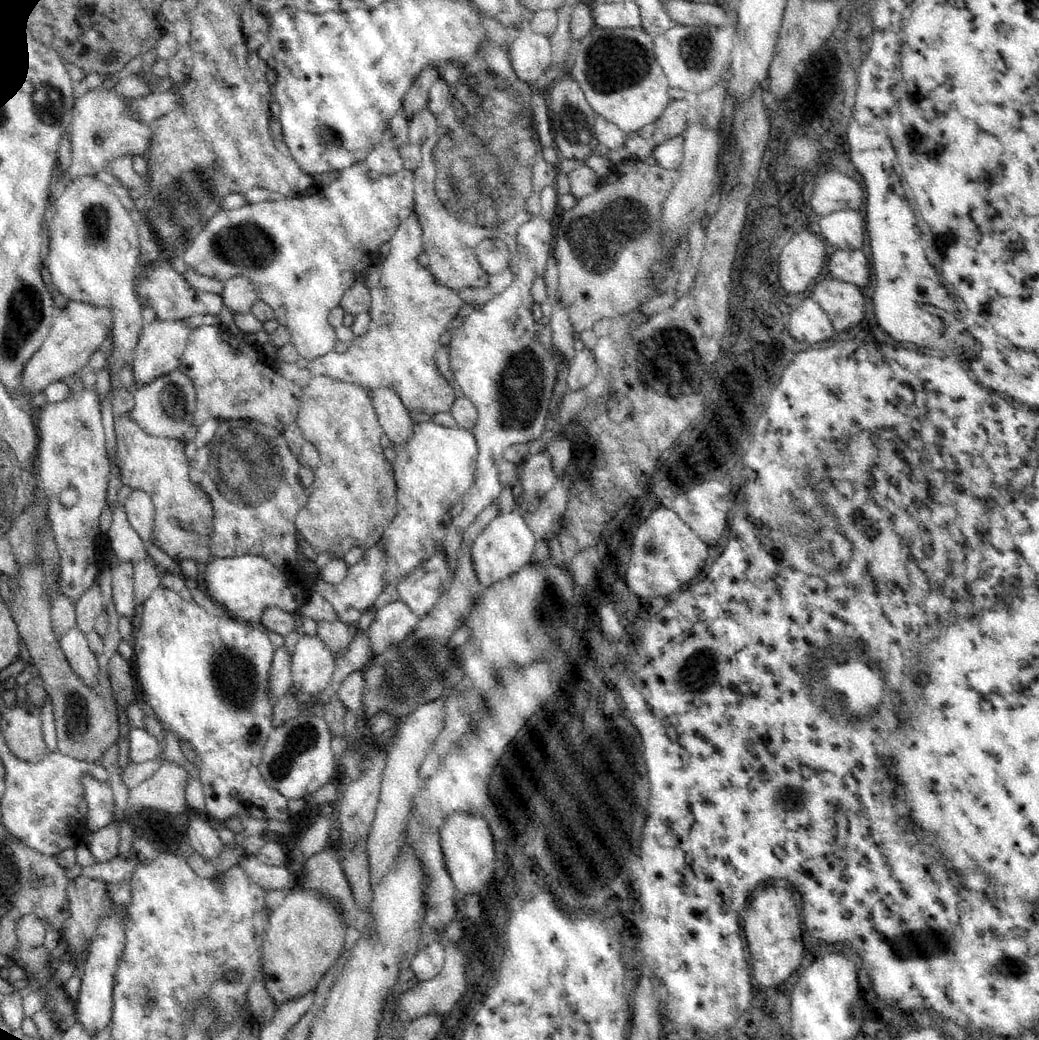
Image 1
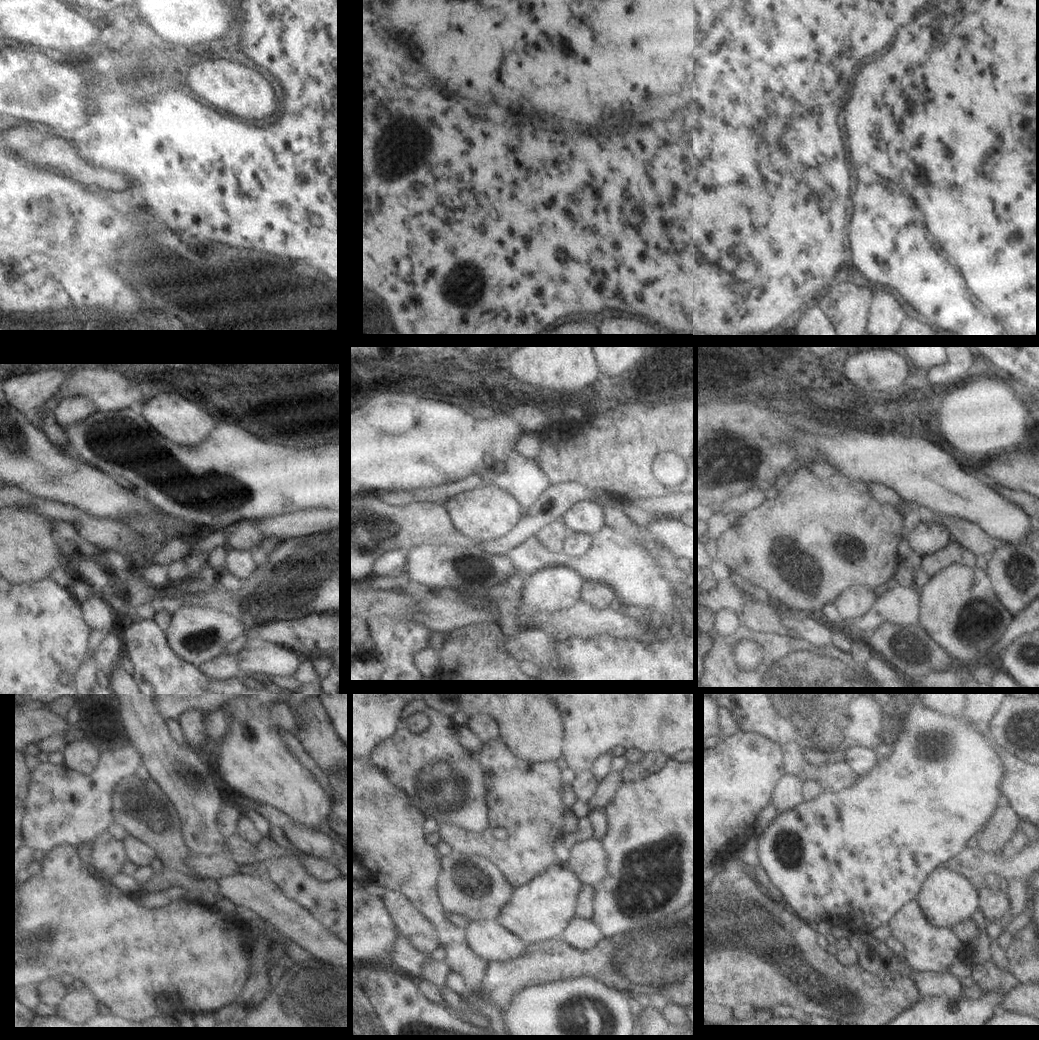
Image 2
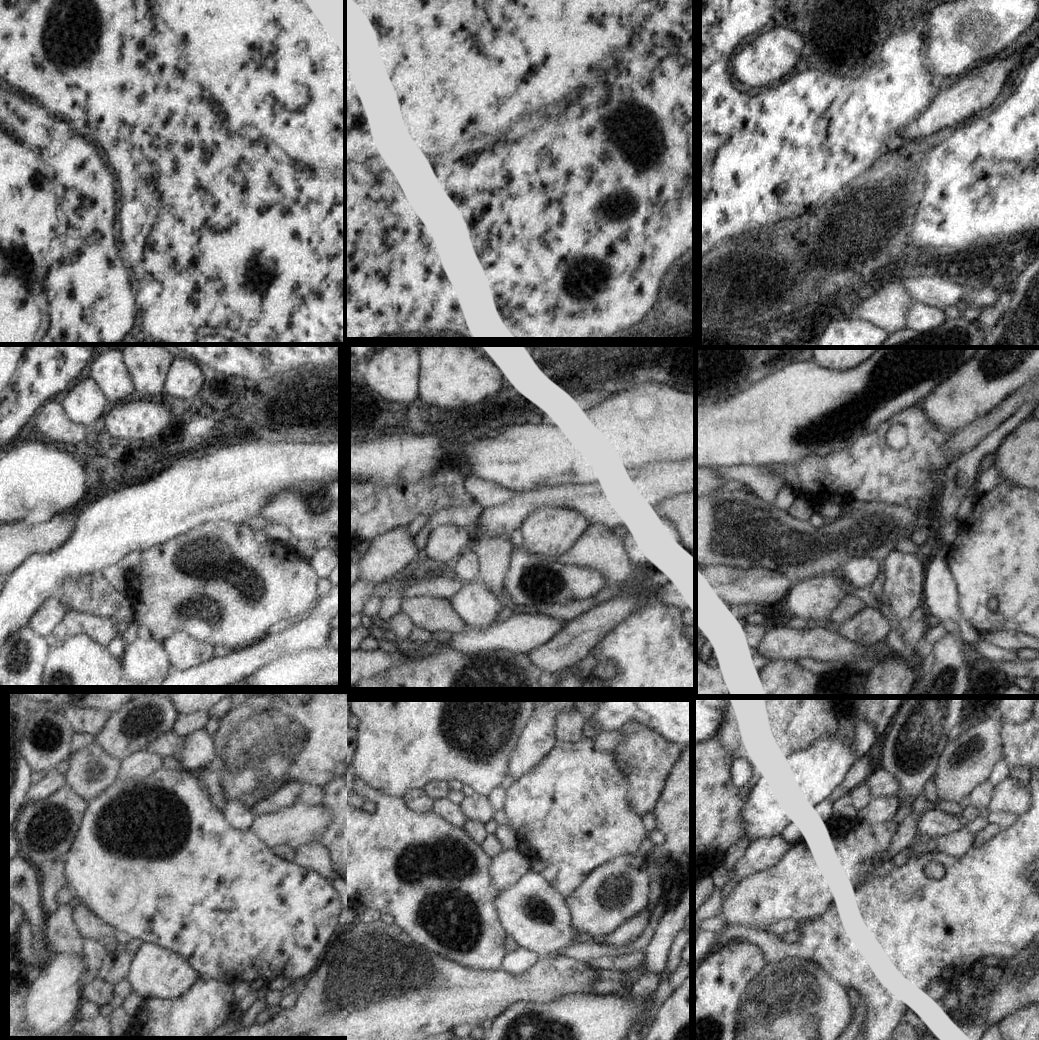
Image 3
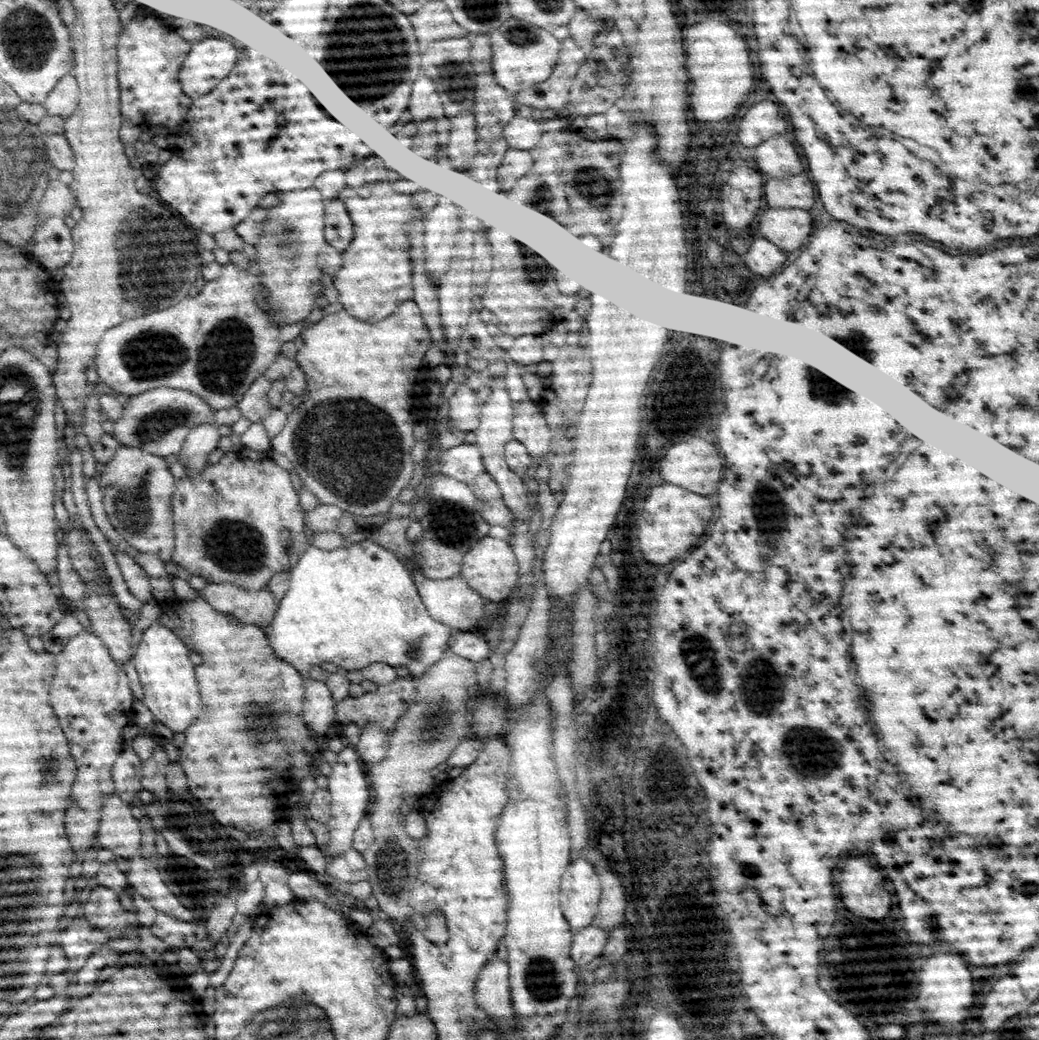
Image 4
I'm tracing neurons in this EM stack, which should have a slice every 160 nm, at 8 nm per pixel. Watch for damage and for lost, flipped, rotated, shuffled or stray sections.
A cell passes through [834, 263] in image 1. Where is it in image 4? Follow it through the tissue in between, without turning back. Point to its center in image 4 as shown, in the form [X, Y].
[797, 192]

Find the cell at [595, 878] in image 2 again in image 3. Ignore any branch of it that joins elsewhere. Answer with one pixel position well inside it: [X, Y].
[508, 867]

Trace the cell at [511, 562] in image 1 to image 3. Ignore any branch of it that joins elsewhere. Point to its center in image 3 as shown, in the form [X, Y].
[550, 532]

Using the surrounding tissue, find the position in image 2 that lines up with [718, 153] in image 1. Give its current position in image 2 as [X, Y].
[940, 497]

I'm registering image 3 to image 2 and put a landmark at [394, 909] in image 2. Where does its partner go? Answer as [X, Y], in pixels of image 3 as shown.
[701, 903]

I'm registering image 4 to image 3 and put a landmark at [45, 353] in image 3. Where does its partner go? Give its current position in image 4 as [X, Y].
[830, 133]

